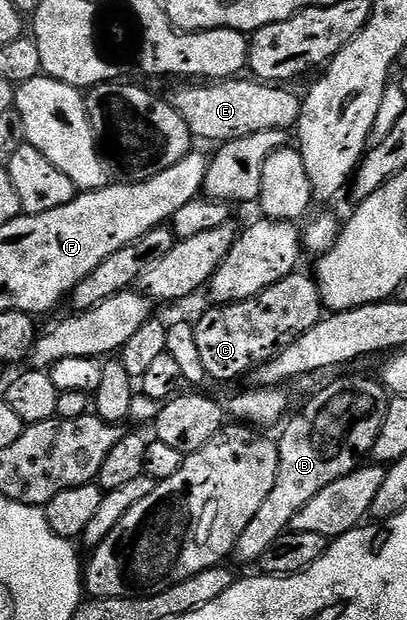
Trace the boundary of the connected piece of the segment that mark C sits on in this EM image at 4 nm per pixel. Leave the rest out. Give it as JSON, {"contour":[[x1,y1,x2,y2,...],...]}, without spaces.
{"contour":[[300,274,282,277,282,281,262,289,262,293,246,301,209,306,209,311,200,320,195,320,194,341,209,380,228,383,239,375,247,376,286,349,290,341,302,337,306,329,314,329,326,308,315,278,311,274]]}

